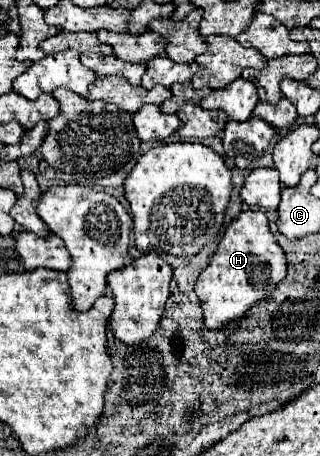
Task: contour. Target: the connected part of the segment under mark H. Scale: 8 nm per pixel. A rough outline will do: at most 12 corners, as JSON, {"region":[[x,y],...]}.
{"region":[[267,216],[235,218],[195,284],[205,326],[241,322],[287,274]]}

